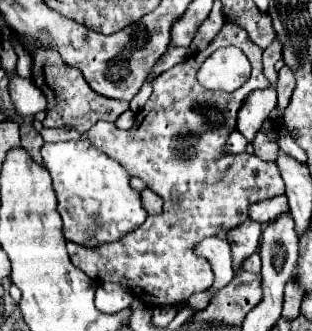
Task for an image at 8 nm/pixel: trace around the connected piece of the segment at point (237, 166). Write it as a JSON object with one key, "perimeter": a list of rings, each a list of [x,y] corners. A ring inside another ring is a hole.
{"perimeter":[[[225,21],[221,31],[215,35],[215,39],[209,43],[207,49],[193,53],[193,57],[175,65],[173,69],[169,69],[167,73],[159,75],[153,81],[153,95],[149,97],[145,107],[137,113],[137,123],[133,129],[121,131],[115,127],[115,123],[107,123],[107,121],[99,121],[95,127],[89,129],[89,139],[99,151],[103,151],[107,157],[119,161],[133,177],[143,179],[149,185],[149,189],[153,189],[165,201],[161,215],[147,217],[147,221],[139,229],[135,229],[133,233],[129,233],[127,237],[123,237],[115,243],[107,243],[97,249],[83,249],[81,245],[67,243],[71,263],[77,269],[81,269],[93,283],[105,283],[105,281],[125,283],[125,285],[129,285],[133,295],[137,295],[141,301],[145,301],[149,305],[155,305],[155,307],[179,305],[179,303],[187,301],[193,293],[207,291],[213,285],[213,271],[211,271],[209,261],[203,257],[197,257],[193,247],[209,235],[219,235],[221,239],[225,239],[231,229],[235,229],[237,225],[241,225],[249,217],[247,215],[249,205],[285,193],[283,179],[281,179],[275,163],[259,161],[259,157],[249,155],[249,153],[231,155],[231,157],[221,155],[229,133],[235,129],[237,111],[241,109],[247,95],[251,91],[265,89],[269,85],[267,77],[263,75],[261,53],[263,53],[263,49],[249,39],[249,35],[243,27],[239,27],[237,23]],[[229,45],[239,47],[247,55],[247,59],[251,59],[251,67],[253,67],[251,79],[233,93],[219,93],[219,91],[203,89],[195,77],[199,67],[213,51],[217,51],[219,47],[229,47]]]}

